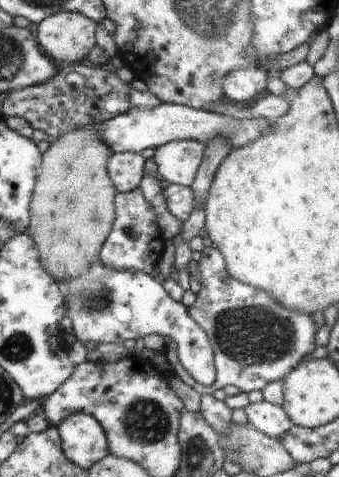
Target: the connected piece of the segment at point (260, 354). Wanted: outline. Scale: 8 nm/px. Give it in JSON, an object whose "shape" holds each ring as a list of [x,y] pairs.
{"shape":[[[215,247],[204,248],[201,252],[198,271],[201,274],[201,290],[196,302],[188,308],[189,315],[207,334],[214,355],[216,380],[203,386],[197,383],[183,368],[177,354],[177,344],[166,343],[164,354],[179,380],[195,390],[197,394],[209,395],[233,385],[242,393],[261,391],[269,382],[279,382],[294,370],[299,362],[311,357],[315,347],[317,326],[305,312],[289,310],[281,306],[271,294],[238,282],[226,270],[226,261]]]}

